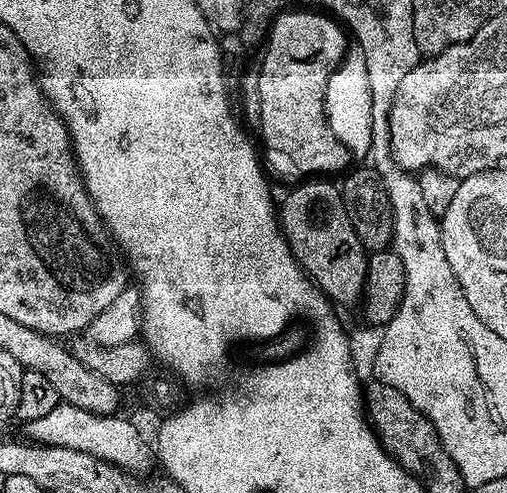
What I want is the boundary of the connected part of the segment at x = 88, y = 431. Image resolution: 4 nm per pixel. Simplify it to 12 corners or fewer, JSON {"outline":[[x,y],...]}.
{"outline":[[60,403],[26,422],[41,445],[85,451],[136,475],[153,449],[123,415]]}

